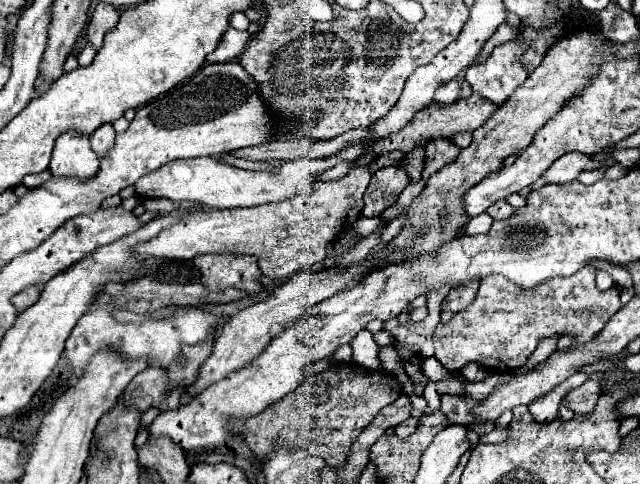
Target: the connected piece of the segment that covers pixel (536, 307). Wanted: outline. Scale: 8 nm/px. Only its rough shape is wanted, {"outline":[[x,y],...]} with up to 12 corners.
{"outline":[[592,266],[532,290],[482,278],[436,360],[498,372],[542,338],[590,340],[622,308]]}

